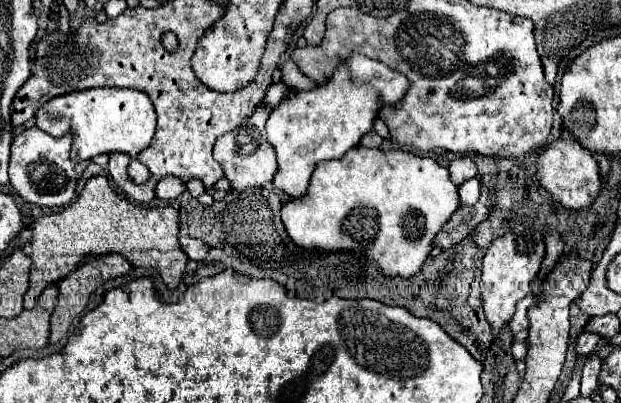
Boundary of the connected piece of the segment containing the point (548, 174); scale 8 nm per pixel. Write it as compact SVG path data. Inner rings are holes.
M566 136L550 142L548 146L542 146L538 152L538 182L566 208L580 210L590 206L590 202L598 196L600 192L600 172L594 156L576 142L576 138Z

